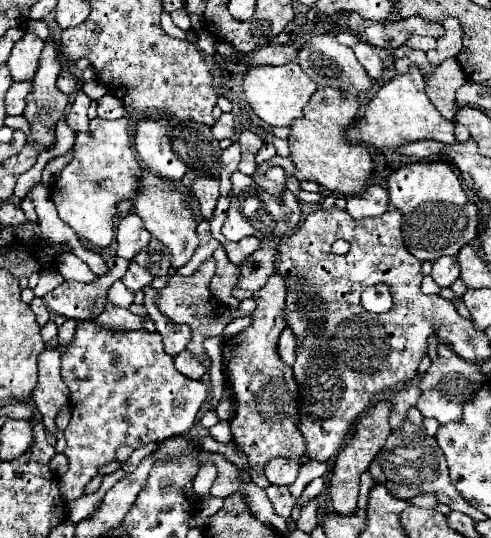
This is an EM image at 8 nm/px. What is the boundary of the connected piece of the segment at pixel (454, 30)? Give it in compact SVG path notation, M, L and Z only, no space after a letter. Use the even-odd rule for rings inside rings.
M444 19L442 25L444 25L444 35L438 39L436 49L426 53L428 59L436 65L448 57L456 57L462 49L462 37L464 37L464 29L460 27L458 19Z

